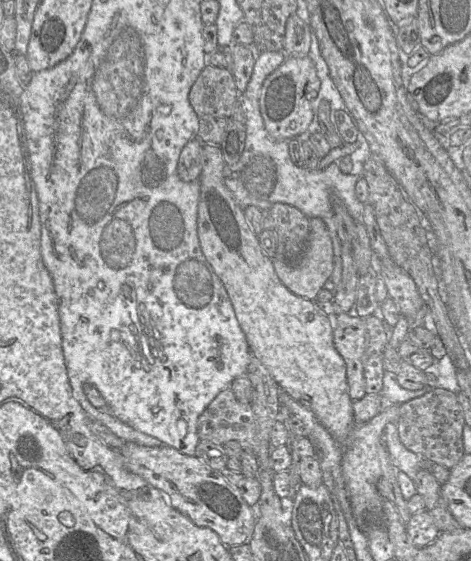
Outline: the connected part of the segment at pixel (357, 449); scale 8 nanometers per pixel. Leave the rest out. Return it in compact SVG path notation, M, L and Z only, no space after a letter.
M203 144L203 167L199 176L200 197L197 215L197 233L202 253L226 289L241 329L249 343L251 353L267 367L281 391L309 408L342 446L342 475L349 494L353 516L360 518L367 511L379 512L383 498L377 490L381 477L379 446L388 423L397 423L400 405L391 405L368 422L356 425L353 401L349 396L346 365L337 352L333 340L333 319L322 313L314 301L293 294L278 278L273 260L267 257L259 244L258 236L248 224L243 208L233 198L224 183L222 152L219 145Z

